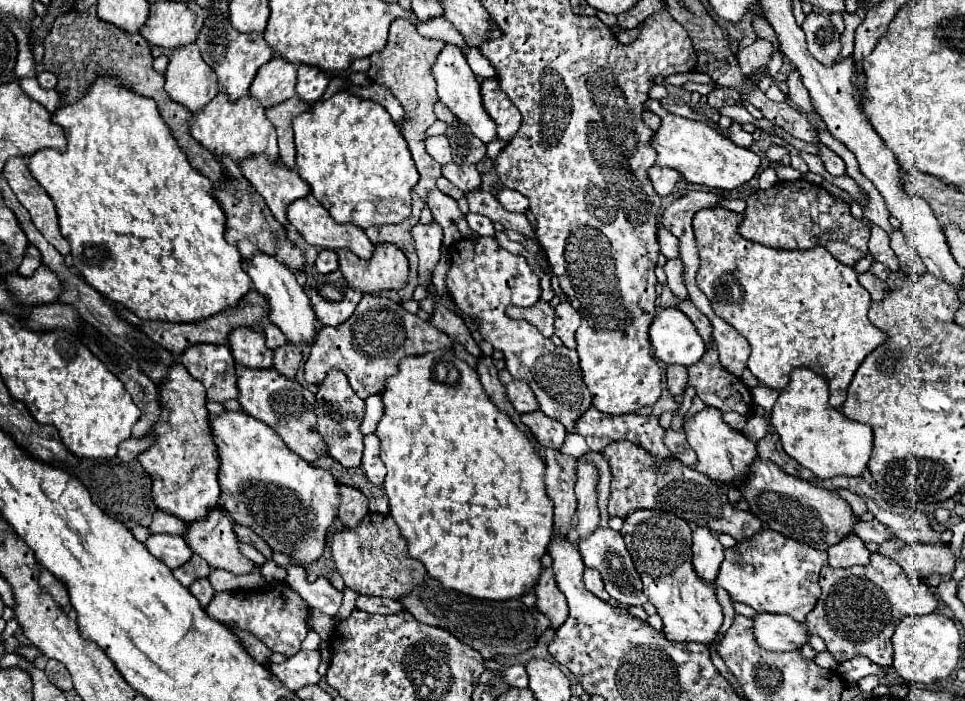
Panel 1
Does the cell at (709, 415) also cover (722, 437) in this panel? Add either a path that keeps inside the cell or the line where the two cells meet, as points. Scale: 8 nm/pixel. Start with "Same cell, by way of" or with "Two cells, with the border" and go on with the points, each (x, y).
Same cell, by way of (710, 427)

